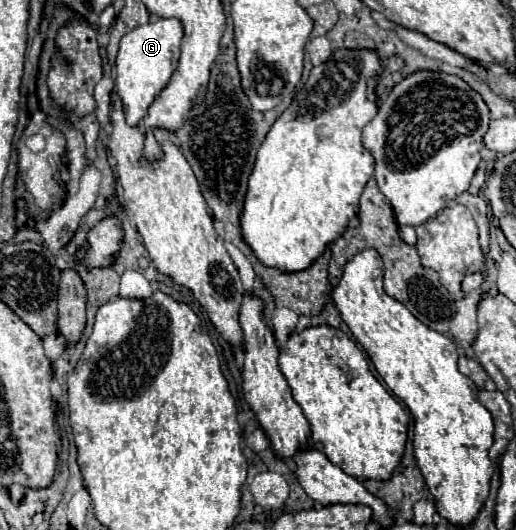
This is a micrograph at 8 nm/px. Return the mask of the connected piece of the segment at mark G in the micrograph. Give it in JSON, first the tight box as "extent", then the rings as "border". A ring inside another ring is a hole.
{"extent":[115,18,183,126],"border":[[[157,18],[123,36],[119,54],[117,54],[115,90],[119,92],[119,96],[123,100],[127,124],[131,124],[131,126],[139,124],[143,120],[143,116],[147,114],[151,102],[169,84],[171,76],[177,70],[181,40],[183,40],[183,26],[177,18]]]}

